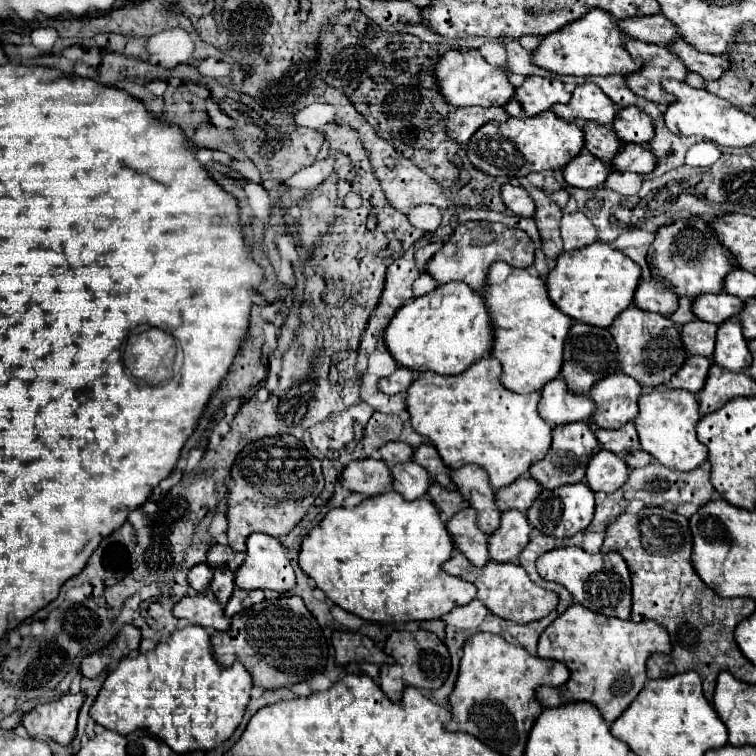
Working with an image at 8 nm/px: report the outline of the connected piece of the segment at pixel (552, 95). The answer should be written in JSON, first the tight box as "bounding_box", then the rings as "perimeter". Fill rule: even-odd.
{"bounding_box":[514,76,570,116],"perimeter":[[[528,76],[526,82],[516,88],[514,98],[520,100],[526,116],[538,116],[544,110],[550,110],[556,102],[568,104],[570,92],[566,92],[564,82],[558,78]]]}

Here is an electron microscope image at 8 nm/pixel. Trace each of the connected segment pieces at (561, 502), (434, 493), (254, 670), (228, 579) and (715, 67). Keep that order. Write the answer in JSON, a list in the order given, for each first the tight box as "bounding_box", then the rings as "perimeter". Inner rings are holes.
[{"bounding_box":[526,484,594,538],"perimeter":[[[570,484],[560,486],[556,490],[542,490],[540,496],[534,500],[534,504],[526,512],[530,524],[540,530],[546,536],[554,538],[570,538],[576,532],[582,532],[588,528],[594,516],[594,492],[586,484]]]},{"bounding_box":[428,484,464,518],"perimeter":[[[432,484],[428,488],[428,496],[440,508],[444,518],[452,518],[458,510],[464,508],[464,496],[460,496],[460,492],[448,492],[446,488],[440,488],[438,484]]]},{"bounding_box":[212,596,326,690],"perimeter":[[[296,596],[264,600],[232,618],[228,632],[212,634],[212,648],[220,666],[240,662],[252,674],[254,684],[266,690],[294,686],[320,674],[326,666],[326,638],[316,618]]]},{"bounding_box":[210,570,234,606],"perimeter":[[[214,570],[214,580],[210,584],[216,600],[226,606],[228,598],[232,596],[234,592],[234,574],[230,570]]]},{"bounding_box":[670,38,732,80],"perimeter":[[[682,38],[672,42],[670,48],[676,56],[680,56],[680,60],[684,60],[690,72],[700,74],[704,80],[718,80],[732,66],[724,56],[700,52],[692,44],[686,44]]]}]

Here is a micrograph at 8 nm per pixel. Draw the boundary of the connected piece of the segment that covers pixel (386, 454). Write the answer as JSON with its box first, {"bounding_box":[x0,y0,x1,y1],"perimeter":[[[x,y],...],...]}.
{"bounding_box":[380,440,414,464],"perimeter":[[[398,440],[398,442],[386,442],[380,448],[380,452],[382,452],[382,458],[388,464],[396,464],[396,462],[408,462],[408,460],[412,460],[414,448],[410,444],[406,444],[406,442]]]}

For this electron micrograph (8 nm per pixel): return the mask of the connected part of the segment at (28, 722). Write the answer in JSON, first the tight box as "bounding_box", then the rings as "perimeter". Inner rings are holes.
{"bounding_box":[22,694,84,746],"perimeter":[[[64,694],[56,702],[48,702],[26,712],[22,726],[32,738],[44,734],[54,742],[68,746],[76,736],[76,718],[82,702],[84,694]]]}

